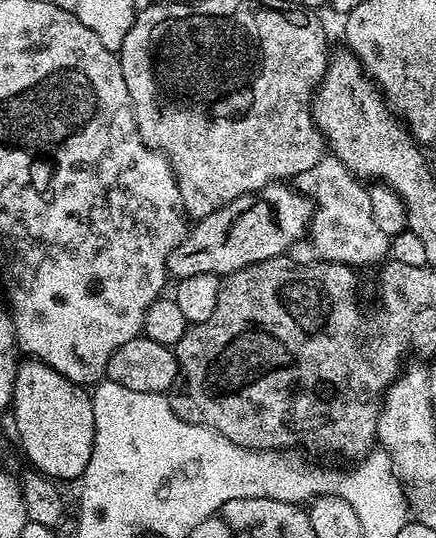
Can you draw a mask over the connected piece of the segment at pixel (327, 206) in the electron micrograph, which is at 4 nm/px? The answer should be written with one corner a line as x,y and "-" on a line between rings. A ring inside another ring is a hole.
325,155
317,165
310,167
310,171
295,178
295,188
314,206
310,240
316,248
317,258
361,267
375,266
389,256
390,238
378,223
374,223
372,194
359,184
363,185
335,155

